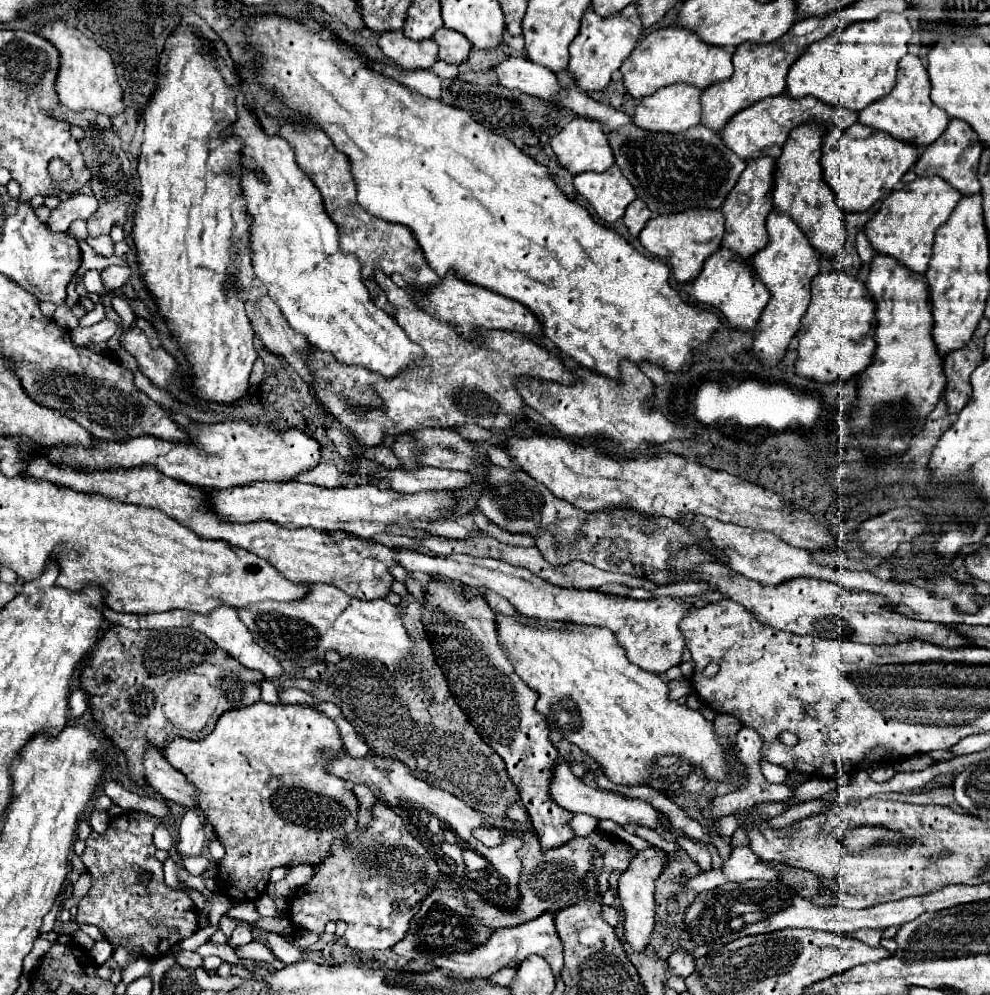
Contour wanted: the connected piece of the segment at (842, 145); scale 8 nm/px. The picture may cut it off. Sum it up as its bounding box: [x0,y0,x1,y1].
[819,123,917,213]

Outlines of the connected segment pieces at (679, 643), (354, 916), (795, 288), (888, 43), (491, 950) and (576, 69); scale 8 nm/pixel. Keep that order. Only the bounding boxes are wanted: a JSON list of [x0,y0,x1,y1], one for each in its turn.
[[395,547,691,675],[289,801,441,951],[753,213,821,369],[787,13,913,111],[401,913,563,979],[569,3,641,91]]

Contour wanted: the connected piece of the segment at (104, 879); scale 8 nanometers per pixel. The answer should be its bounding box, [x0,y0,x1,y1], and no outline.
[75,811,199,959]

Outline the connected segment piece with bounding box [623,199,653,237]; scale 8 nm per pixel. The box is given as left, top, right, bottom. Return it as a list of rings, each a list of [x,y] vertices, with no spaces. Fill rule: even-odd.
[[[635,199],[635,201],[627,207],[623,221],[625,221],[629,233],[631,233],[633,237],[637,237],[637,235],[641,233],[641,229],[645,227],[645,223],[647,223],[651,217],[653,217],[653,213],[647,209],[647,205],[645,205],[641,199]]]

